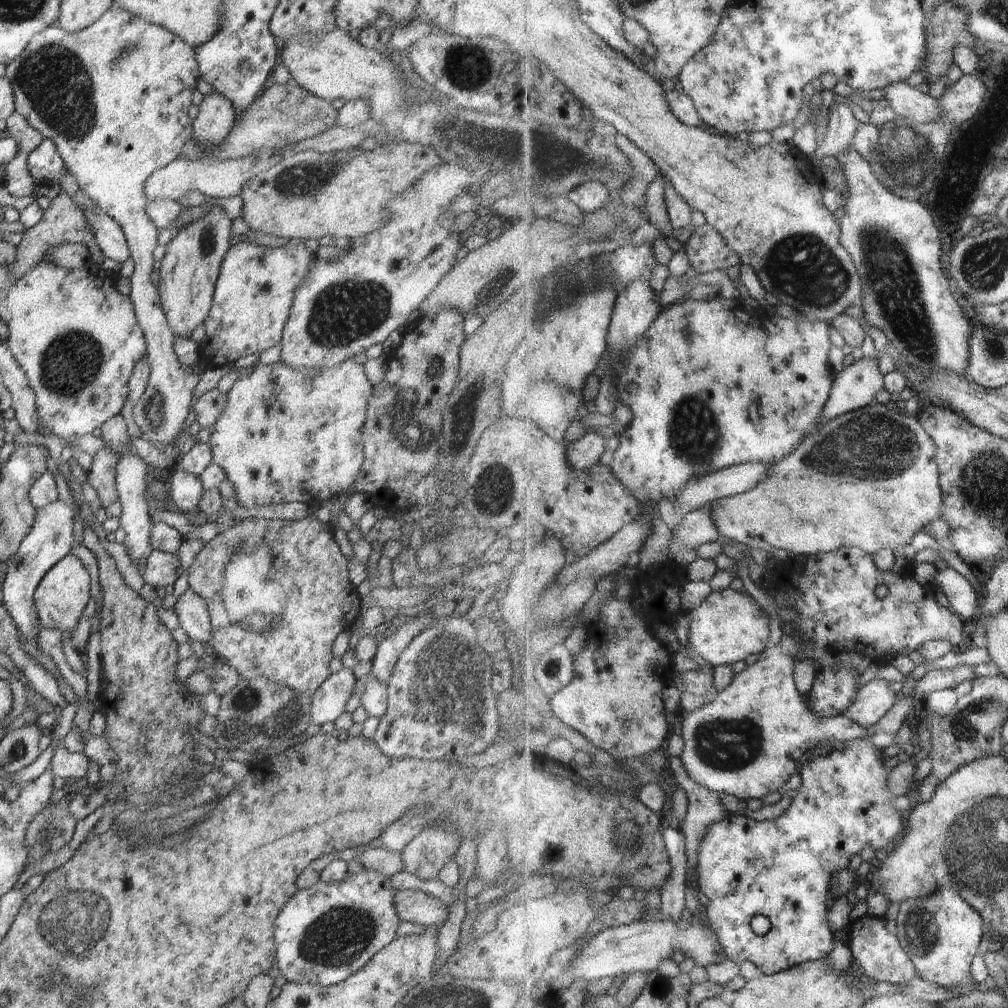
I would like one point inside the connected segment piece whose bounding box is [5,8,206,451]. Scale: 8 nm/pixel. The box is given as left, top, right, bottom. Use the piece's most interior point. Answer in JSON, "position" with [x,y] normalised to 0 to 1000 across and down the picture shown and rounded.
{"position":[112,97]}

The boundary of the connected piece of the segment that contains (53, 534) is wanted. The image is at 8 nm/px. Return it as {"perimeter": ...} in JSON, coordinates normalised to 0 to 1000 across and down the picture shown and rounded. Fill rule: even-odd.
{"perimeter":[[[60,496],[44,502],[37,501],[30,529],[22,536],[12,558],[5,563],[2,601],[6,603],[13,617],[28,636],[37,637],[38,627],[42,623],[33,597],[34,587],[46,567],[69,550],[73,539],[73,513],[77,510],[78,506],[72,500],[65,500]]]}

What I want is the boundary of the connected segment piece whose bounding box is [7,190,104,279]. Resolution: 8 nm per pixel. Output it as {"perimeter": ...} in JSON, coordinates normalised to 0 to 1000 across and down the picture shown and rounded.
{"perimeter":[[[63,188],[59,194],[56,194],[47,208],[44,208],[43,216],[39,222],[36,222],[33,226],[30,226],[23,232],[22,240],[16,245],[16,257],[15,260],[8,264],[9,271],[13,273],[15,277],[22,275],[26,270],[29,270],[44,254],[47,254],[47,250],[58,245],[60,242],[64,241],[78,241],[83,242],[87,246],[87,249],[91,251],[91,254],[95,254],[95,260],[99,262],[99,258],[103,258],[101,250],[95,241],[93,236],[93,230],[87,226],[87,220],[80,209],[67,192]]]}

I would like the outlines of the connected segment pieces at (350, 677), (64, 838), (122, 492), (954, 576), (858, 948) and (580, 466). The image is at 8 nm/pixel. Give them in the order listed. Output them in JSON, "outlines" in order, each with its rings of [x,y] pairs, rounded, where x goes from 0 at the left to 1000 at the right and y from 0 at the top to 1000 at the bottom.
{"outlines":[[[[342,663],[321,675],[309,694],[309,717],[328,723],[342,706],[343,696],[350,688],[352,679],[350,665]]],[[[69,789],[62,792],[56,798],[50,797],[40,807],[37,807],[28,817],[24,838],[27,842],[27,856],[42,856],[45,848],[56,846],[66,839],[74,830],[74,820],[78,817],[68,806]]],[[[133,444],[133,447],[127,447],[122,450],[114,465],[114,482],[121,501],[121,511],[118,513],[118,520],[125,527],[125,547],[131,556],[131,560],[134,562],[143,560],[152,548],[149,541],[149,528],[152,518],[144,496],[147,464],[148,462],[137,452]]],[[[939,563],[930,565],[928,579],[943,597],[943,604],[957,615],[969,614],[973,604],[973,589],[969,588],[960,573],[954,571],[948,563]]],[[[858,909],[852,914],[845,915],[844,919],[844,942],[848,952],[855,958],[862,970],[885,976],[901,976],[909,970],[913,970],[911,960],[897,942],[892,933],[892,915],[885,914],[880,909]]],[[[584,428],[579,436],[571,439],[562,439],[566,462],[574,468],[583,467],[595,459],[603,447],[603,437],[593,428]]]]}

